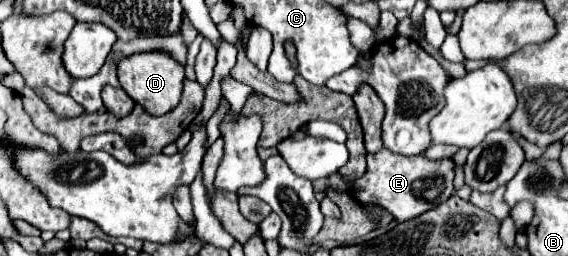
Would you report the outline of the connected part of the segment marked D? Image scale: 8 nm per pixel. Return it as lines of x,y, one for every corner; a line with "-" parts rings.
141,52
141,54
133,54
125,60
121,60
121,64
117,66
117,78
119,78
121,88
129,94
129,98
133,98
137,104
141,104
149,114
163,116
179,104
185,72
183,72
183,66
177,64
167,54

